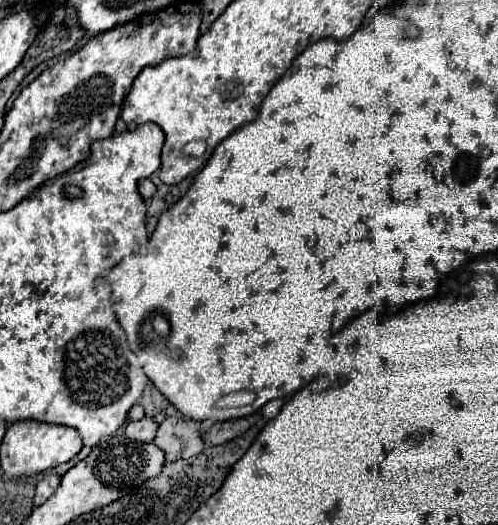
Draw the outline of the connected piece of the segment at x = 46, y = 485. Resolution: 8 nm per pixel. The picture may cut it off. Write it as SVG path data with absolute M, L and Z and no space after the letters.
M46 474L42 482L38 482L36 486L36 494L34 494L34 500L32 500L32 508L38 508L40 504L44 504L58 488L60 484L60 476L54 476L54 474Z

